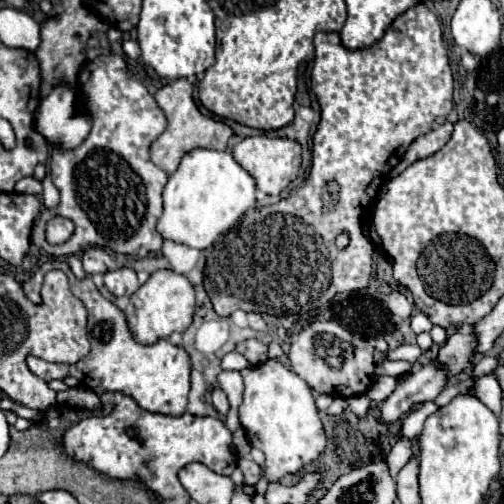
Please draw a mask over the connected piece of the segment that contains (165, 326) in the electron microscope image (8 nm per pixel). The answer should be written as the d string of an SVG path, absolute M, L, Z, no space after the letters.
M157 270L129 298L125 318L133 338L139 344L155 344L161 338L169 338L173 332L185 332L187 326L191 324L193 312L195 312L195 292L191 282L173 270Z

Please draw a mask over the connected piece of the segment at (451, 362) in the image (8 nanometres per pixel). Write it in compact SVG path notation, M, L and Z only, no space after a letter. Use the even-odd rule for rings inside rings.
M457 332L447 338L447 342L441 346L437 360L443 362L451 374L459 374L463 368L471 364L475 348L475 338L471 332Z

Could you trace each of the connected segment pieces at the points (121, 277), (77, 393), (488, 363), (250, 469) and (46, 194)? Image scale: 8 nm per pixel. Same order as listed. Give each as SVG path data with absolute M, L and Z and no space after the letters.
M117 268L105 274L105 286L113 296L131 296L139 288L139 280L131 268Z
M75 386L75 388L67 388L63 392L57 392L57 402L59 404L69 404L69 406L79 406L79 408L87 408L87 410L95 410L101 408L99 396L93 390Z
M483 356L475 366L473 366L473 374L471 378L481 378L481 376L487 376L495 370L497 366L497 358L491 358L491 356Z
M241 458L237 466L239 466L239 470L245 474L247 486L257 486L257 482L259 482L259 478L261 478L261 468L259 468L253 460L249 460L249 458Z
M49 172L43 178L43 204L47 208L55 208L59 204L59 190L53 186Z

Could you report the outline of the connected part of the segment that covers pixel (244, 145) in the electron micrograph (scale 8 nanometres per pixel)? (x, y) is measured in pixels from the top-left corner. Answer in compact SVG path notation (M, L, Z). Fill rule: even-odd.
M251 136L239 142L233 148L233 158L255 178L257 188L269 196L279 196L291 180L297 176L301 166L301 146L289 138L267 138L267 136Z

